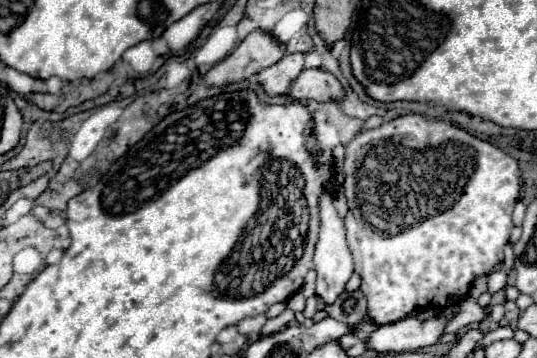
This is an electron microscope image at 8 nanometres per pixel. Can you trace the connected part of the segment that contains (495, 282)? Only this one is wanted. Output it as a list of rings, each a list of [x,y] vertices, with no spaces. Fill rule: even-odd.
[[[497,271],[497,273],[491,273],[491,275],[489,275],[487,291],[493,295],[493,293],[501,291],[505,285],[507,285],[507,273],[505,273],[505,271]]]

